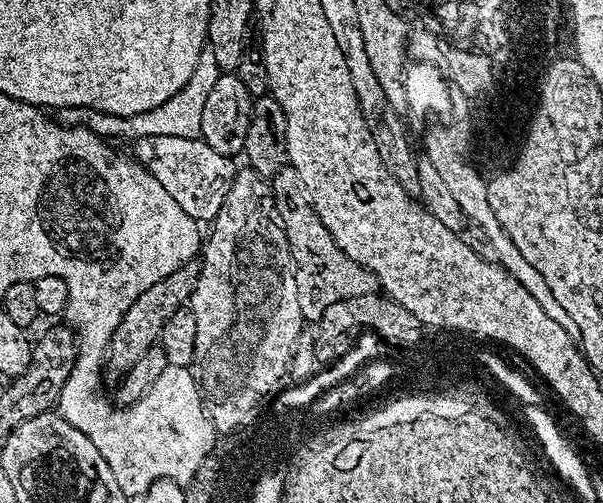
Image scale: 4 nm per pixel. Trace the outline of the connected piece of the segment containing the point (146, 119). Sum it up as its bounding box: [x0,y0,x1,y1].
[83,68,213,138]

